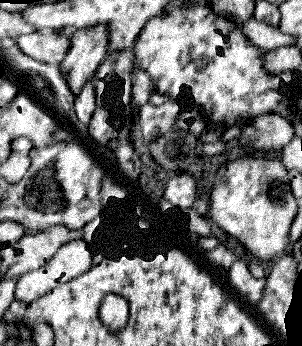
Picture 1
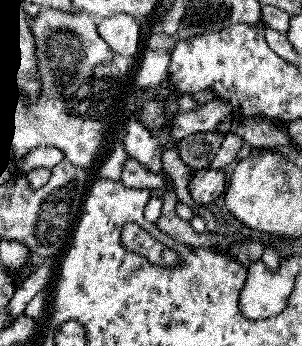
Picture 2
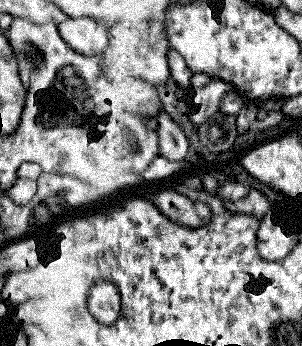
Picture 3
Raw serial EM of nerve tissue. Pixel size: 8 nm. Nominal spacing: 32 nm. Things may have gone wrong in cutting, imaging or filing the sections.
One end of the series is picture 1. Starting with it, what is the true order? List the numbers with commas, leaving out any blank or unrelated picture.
1, 3, 2

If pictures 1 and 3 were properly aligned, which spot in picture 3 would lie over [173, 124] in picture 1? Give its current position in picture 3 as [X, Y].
[213, 108]

